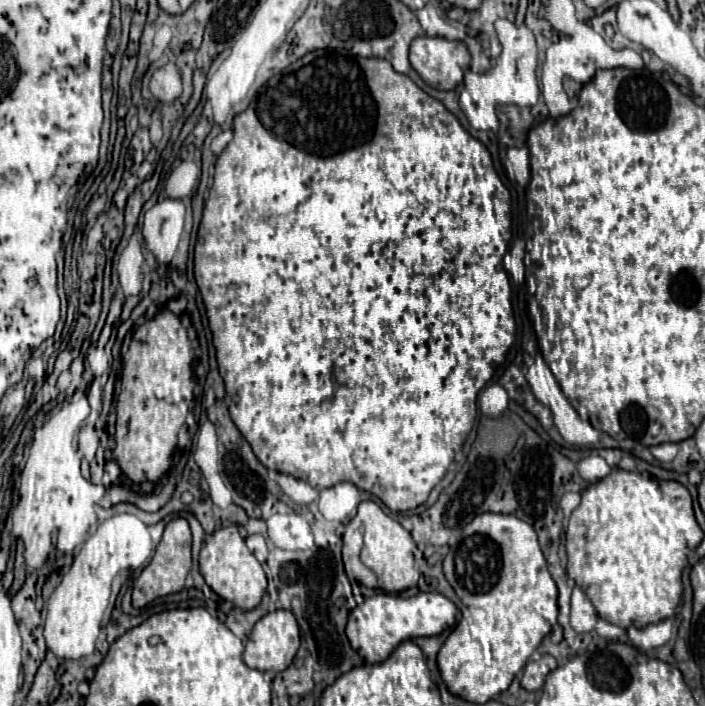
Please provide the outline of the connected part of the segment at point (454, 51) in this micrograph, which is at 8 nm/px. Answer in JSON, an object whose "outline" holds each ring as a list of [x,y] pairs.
{"outline":[[[418,37],[410,43],[410,63],[424,83],[440,91],[450,91],[462,81],[470,63],[470,53],[462,41]]]}

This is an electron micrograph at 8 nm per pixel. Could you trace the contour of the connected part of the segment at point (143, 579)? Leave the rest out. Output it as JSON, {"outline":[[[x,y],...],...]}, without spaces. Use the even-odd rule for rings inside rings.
{"outline":[[[176,517],[172,519],[166,529],[164,535],[156,547],[156,553],[150,561],[150,565],[138,575],[138,579],[134,581],[134,591],[132,591],[132,605],[134,607],[144,607],[150,601],[154,601],[156,597],[164,597],[170,593],[176,593],[184,587],[186,575],[192,569],[192,555],[190,555],[190,547],[192,547],[192,533],[190,533],[190,525],[184,517]]]}

